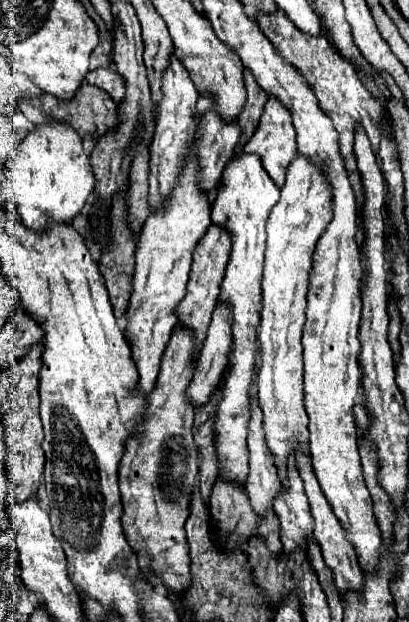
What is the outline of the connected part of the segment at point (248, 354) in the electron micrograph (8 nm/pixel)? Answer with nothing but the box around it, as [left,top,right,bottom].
[211,154,279,482]

